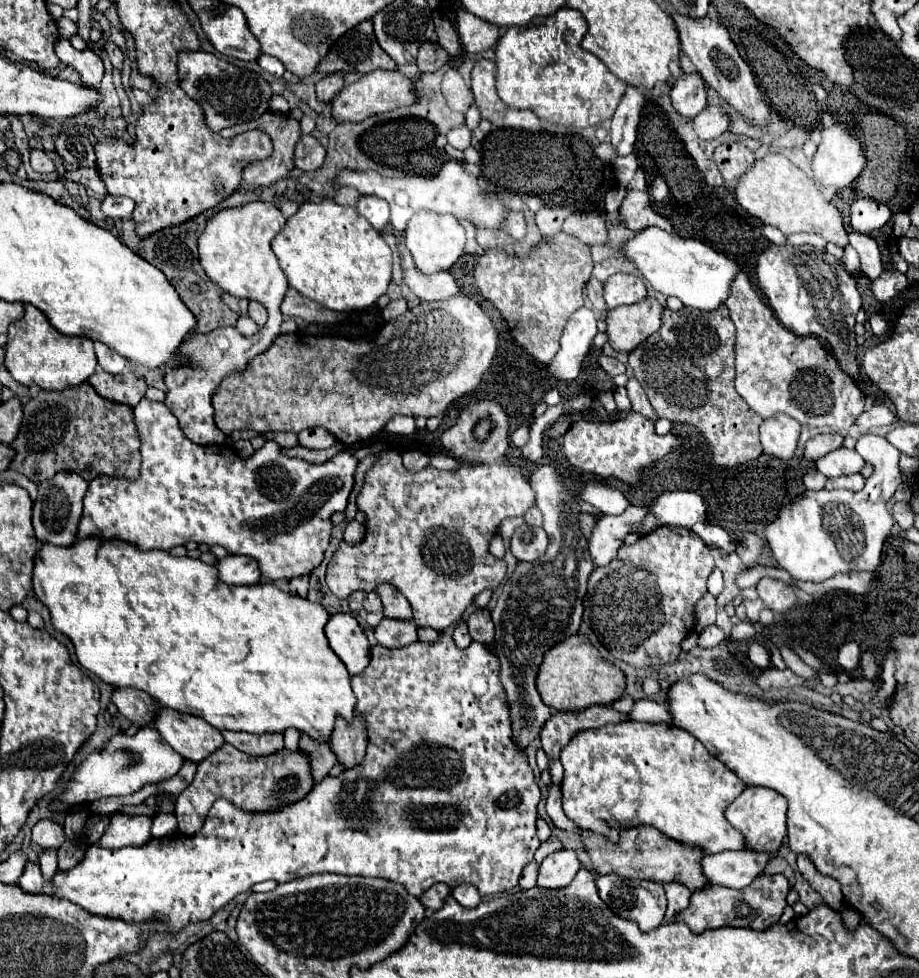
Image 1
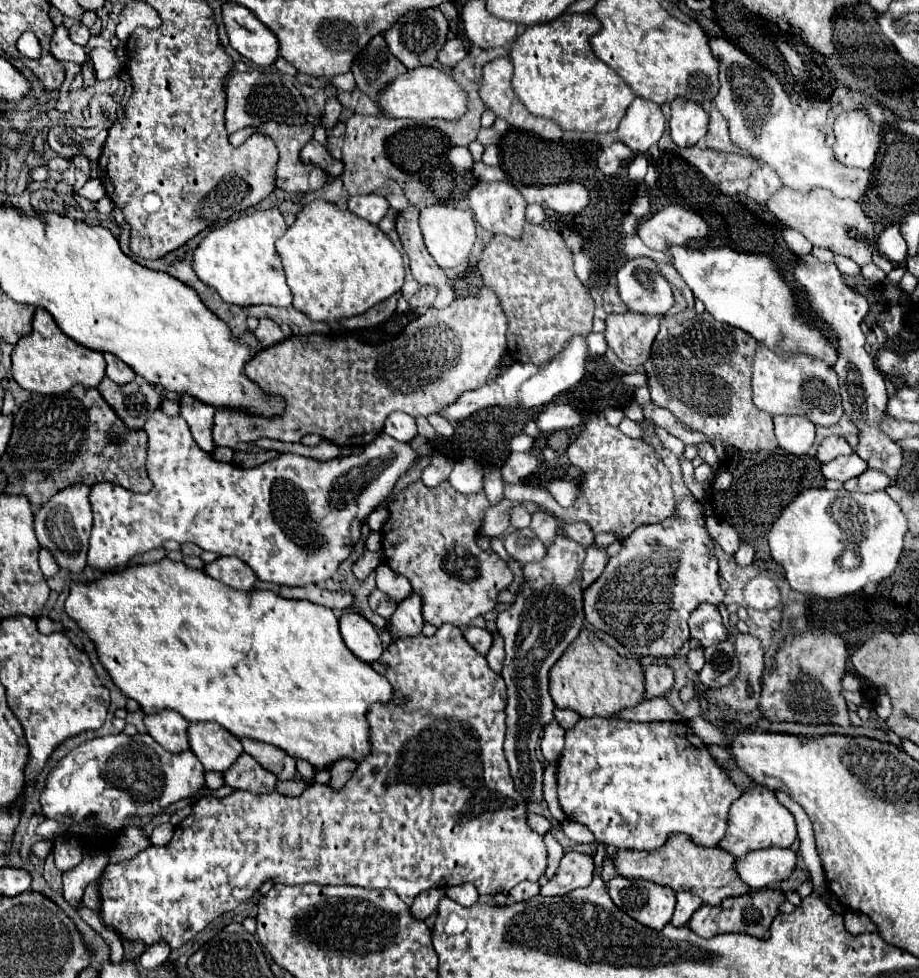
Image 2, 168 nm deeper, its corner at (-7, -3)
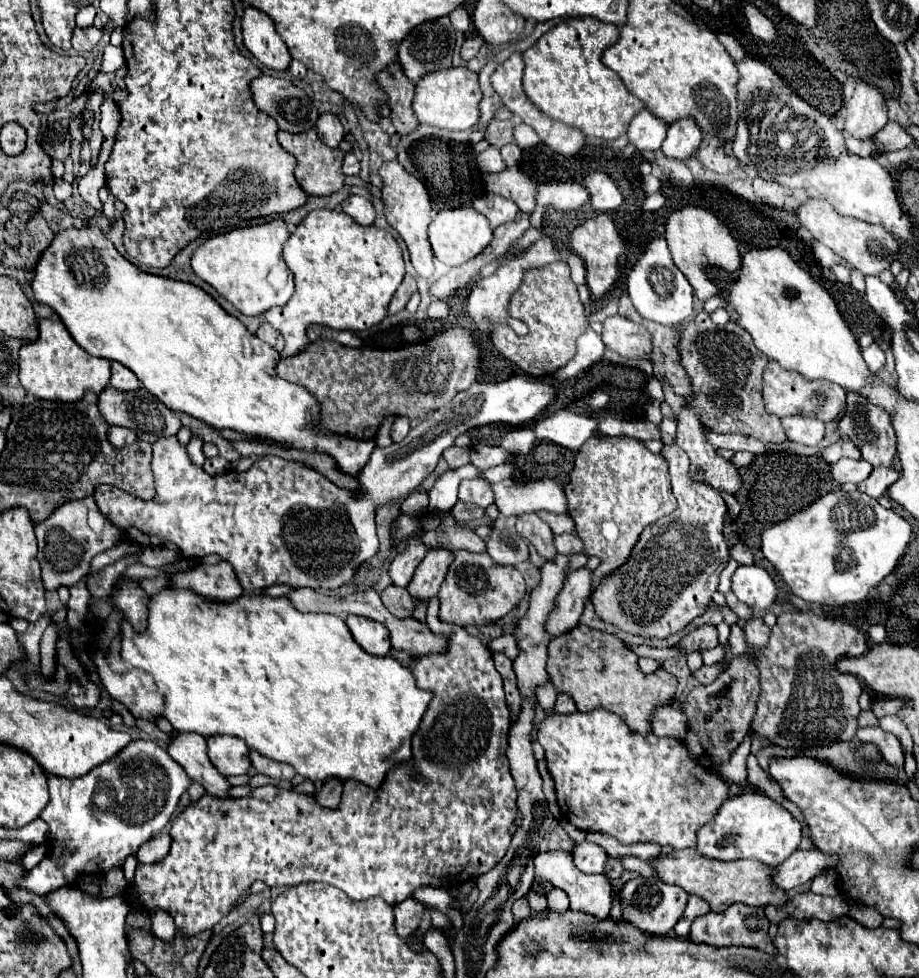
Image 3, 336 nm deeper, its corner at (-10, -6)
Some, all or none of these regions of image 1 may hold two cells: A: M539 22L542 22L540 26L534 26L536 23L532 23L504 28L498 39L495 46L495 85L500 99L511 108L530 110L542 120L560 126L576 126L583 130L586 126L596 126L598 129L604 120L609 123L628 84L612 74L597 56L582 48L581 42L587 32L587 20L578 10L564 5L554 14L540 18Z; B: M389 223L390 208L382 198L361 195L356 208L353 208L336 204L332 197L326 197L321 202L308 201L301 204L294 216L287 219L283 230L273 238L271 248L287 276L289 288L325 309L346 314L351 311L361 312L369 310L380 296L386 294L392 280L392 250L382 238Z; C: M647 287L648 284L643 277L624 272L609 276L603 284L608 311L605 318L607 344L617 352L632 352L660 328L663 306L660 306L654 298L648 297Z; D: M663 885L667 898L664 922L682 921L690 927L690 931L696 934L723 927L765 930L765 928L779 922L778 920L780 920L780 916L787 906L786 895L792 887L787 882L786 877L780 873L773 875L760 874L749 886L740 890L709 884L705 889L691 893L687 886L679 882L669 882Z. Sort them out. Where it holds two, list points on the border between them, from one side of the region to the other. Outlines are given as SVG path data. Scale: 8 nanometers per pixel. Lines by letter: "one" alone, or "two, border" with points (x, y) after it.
A: one
B: two, border (355, 208), (361, 216), (381, 233)
C: two, border (647, 297), (644, 296), (635, 303), (622, 304), (607, 309)
D: two, border (691, 893), (688, 904), (674, 919)

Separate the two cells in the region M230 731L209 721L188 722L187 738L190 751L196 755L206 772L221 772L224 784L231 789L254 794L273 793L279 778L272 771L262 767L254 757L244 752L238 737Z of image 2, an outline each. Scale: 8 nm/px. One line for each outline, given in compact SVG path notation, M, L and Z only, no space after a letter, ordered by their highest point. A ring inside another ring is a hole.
M209 721L188 722L190 751L196 755L206 772L223 772L244 752L238 737Z
M242 752L233 765L221 772L224 784L231 789L254 794L273 793L279 778L272 771L262 767L254 757Z

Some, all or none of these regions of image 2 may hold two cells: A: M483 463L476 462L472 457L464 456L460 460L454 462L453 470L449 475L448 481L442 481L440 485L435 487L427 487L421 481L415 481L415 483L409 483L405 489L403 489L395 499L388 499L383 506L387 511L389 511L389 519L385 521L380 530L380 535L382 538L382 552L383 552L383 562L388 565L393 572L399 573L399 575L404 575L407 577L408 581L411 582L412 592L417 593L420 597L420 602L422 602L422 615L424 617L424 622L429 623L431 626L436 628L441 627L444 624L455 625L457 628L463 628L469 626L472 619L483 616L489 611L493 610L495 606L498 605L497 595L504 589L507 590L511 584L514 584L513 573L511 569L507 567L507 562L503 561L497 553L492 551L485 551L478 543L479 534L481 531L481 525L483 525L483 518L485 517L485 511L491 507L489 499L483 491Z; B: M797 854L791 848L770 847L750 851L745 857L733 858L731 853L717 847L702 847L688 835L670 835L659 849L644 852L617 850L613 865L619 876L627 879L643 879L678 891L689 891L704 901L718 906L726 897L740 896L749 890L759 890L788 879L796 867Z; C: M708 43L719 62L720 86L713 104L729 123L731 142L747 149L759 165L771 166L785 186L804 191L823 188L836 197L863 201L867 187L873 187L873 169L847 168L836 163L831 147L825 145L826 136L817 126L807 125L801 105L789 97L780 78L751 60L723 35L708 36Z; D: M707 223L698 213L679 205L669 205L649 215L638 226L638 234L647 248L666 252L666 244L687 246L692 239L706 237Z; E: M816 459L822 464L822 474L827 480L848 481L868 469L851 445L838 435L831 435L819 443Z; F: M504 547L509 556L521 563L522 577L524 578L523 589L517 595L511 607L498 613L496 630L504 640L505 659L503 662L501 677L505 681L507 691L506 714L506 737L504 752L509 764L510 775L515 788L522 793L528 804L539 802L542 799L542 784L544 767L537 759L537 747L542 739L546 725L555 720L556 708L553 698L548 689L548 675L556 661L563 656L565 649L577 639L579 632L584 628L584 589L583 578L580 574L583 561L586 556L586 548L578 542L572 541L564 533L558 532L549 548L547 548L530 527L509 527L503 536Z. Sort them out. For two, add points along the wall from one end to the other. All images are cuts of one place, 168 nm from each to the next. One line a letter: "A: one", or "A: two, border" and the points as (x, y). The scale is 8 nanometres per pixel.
A: two, border (448, 481), (456, 490), (463, 493), (482, 490)
B: two, border (735, 858), (733, 861), (735, 874), (750, 889)
C: one
D: one
E: two, border (853, 452), (835, 456), (822, 464)
F: two, border (548, 548), (546, 555), (540, 560), (532, 563), (521, 563)

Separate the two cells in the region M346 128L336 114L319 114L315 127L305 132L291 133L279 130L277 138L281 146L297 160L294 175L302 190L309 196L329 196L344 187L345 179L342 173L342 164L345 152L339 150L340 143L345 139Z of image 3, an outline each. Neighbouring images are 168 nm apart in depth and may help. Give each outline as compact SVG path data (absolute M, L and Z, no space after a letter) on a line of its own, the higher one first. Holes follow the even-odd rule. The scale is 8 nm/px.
M333 113L319 114L315 128L317 129L318 139L332 149L340 147L347 131L338 116Z
M315 127L306 129L305 132L291 133L279 130L277 138L281 146L297 160L294 175L300 183L302 190L309 196L329 196L344 187L345 179L342 173L342 164L345 152L339 148L332 149L318 139Z

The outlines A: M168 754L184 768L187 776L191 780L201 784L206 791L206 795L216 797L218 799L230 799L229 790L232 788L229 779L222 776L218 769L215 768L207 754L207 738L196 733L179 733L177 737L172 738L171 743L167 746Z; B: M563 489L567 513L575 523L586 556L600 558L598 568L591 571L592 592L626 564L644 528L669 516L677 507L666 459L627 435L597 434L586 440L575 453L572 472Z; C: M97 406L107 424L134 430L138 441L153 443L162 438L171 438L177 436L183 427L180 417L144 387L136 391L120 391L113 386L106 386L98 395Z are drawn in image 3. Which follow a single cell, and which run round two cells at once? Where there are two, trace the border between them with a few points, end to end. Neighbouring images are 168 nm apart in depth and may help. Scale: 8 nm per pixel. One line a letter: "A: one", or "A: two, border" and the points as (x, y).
A: one
B: one
C: one

